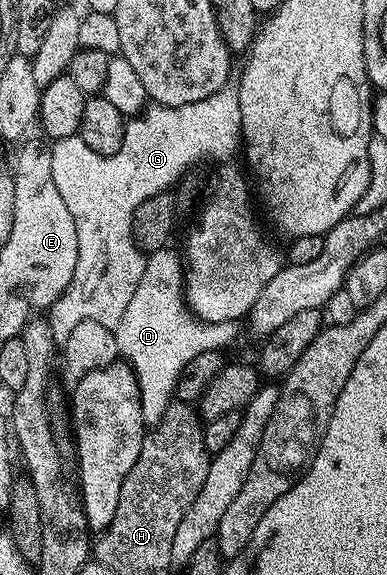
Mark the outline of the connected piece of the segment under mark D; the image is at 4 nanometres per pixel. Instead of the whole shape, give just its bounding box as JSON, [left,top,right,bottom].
[113,247,238,427]

